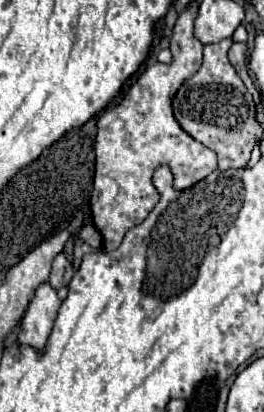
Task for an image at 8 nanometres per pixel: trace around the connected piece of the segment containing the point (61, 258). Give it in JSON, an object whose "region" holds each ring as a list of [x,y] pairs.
{"region":[[[59,254],[55,256],[53,260],[53,268],[51,268],[51,278],[49,278],[49,284],[59,290],[61,286],[67,286],[73,278],[73,268],[69,264],[69,260],[65,258],[65,254]]]}

